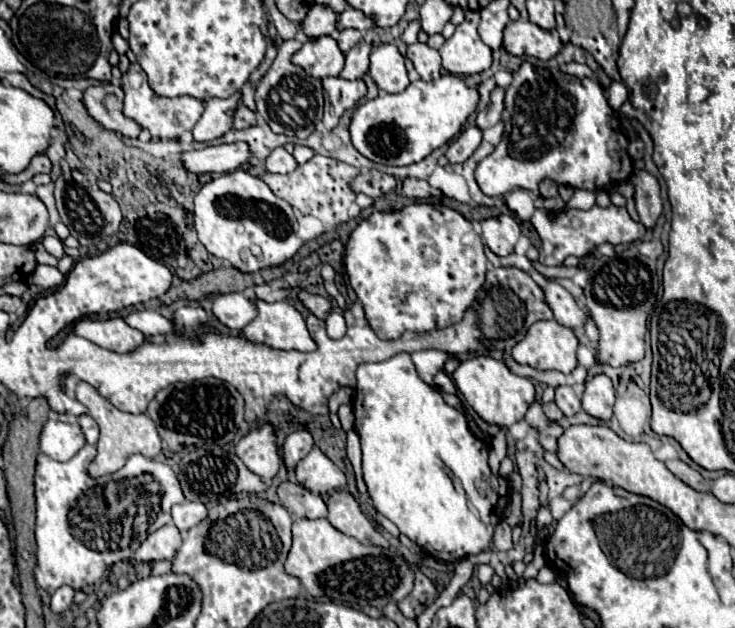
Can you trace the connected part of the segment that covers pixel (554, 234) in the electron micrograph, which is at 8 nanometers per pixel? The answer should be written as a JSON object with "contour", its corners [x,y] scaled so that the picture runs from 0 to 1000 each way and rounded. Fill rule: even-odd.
{"contour":[[[810,325],[801,334],[771,334],[771,338],[761,341],[755,350],[747,350],[744,334],[733,331],[733,334],[728,334],[722,357],[728,360],[728,366],[733,369],[733,376],[739,382],[733,417],[741,424],[763,424],[766,414],[777,404],[785,411],[799,408],[820,385],[829,385],[834,392],[856,389],[856,385],[869,382],[880,369],[880,363],[872,354],[864,354],[850,331],[842,331],[834,325],[826,331],[818,331]],[[780,350],[788,350],[788,360],[780,360]]]}

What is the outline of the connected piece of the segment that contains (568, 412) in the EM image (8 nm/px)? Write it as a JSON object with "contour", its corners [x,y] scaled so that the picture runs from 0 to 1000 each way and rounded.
{"contour":[[[761,615],[755,618],[755,643],[763,650],[763,656],[774,666],[790,653],[790,640],[782,631],[777,615]]]}

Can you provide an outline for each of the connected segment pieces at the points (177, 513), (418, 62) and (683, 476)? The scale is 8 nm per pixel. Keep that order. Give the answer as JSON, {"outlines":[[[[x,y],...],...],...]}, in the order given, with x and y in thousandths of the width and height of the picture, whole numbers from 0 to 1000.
{"outlines":[[[[252,799],[252,803],[244,803],[233,812],[235,818],[235,831],[238,838],[252,847],[257,841],[263,841],[265,834],[271,834],[273,828],[282,825],[282,809],[271,799]]],[[[565,67],[554,73],[554,92],[565,102],[567,115],[576,127],[595,127],[600,121],[600,89],[592,76],[584,76],[581,70]]],[[[910,732],[905,736],[905,742],[932,771],[937,771],[940,777],[946,777],[948,783],[965,783],[965,764],[959,764],[948,748],[943,748],[940,742],[935,742],[927,732]]]]}

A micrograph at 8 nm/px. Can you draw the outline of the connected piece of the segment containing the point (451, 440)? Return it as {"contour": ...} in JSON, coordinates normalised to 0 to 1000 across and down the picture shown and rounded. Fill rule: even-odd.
{"contour":[[[546,561],[532,573],[499,576],[486,586],[480,659],[483,659],[483,688],[491,701],[494,717],[494,764],[499,771],[507,806],[516,818],[537,831],[546,850],[570,866],[570,873],[578,882],[603,895],[622,895],[633,882],[649,882],[660,873],[668,873],[671,844],[682,828],[687,803],[693,799],[690,764],[668,755],[664,710],[660,717],[660,705],[641,686],[633,662],[616,646],[611,646],[597,621],[578,611],[567,599],[559,567],[554,561]],[[603,732],[608,745],[627,764],[635,790],[624,787],[611,755],[603,752]],[[652,764],[663,764],[665,780],[652,780],[649,777]],[[638,799],[649,809],[652,822],[641,815]]]}

